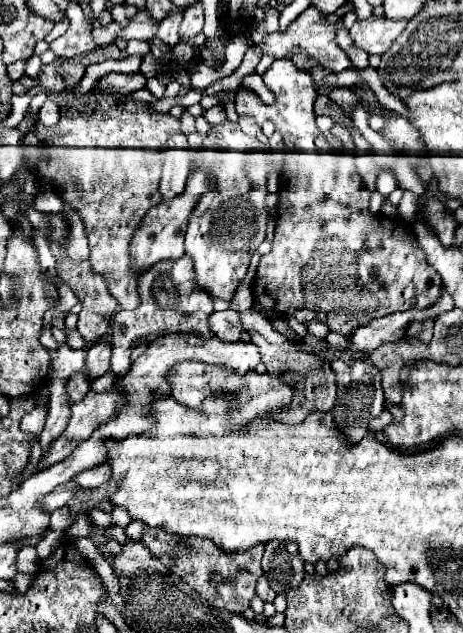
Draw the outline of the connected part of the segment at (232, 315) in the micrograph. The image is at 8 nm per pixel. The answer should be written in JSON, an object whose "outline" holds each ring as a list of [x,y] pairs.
{"outline":[[[224,310],[224,312],[214,312],[208,318],[208,326],[216,338],[222,342],[236,342],[242,334],[242,324],[240,316],[234,310]]]}

